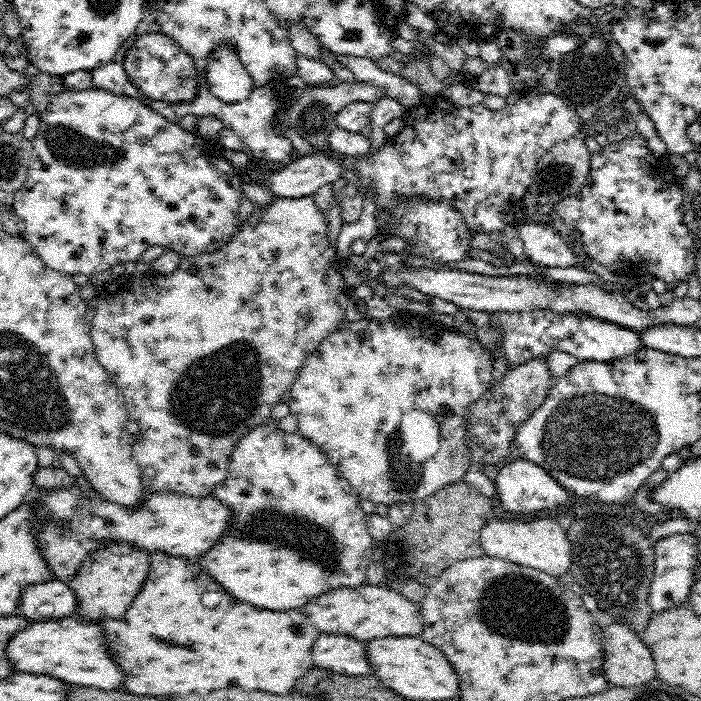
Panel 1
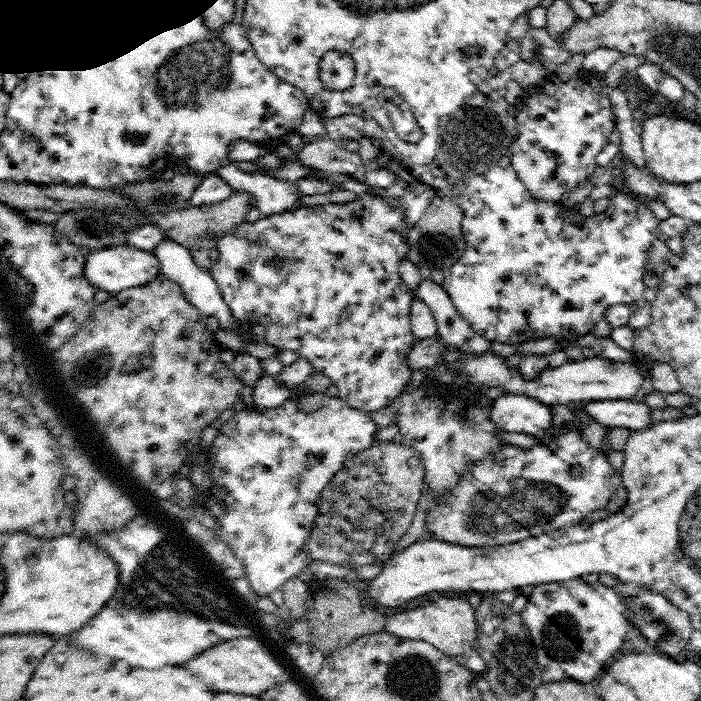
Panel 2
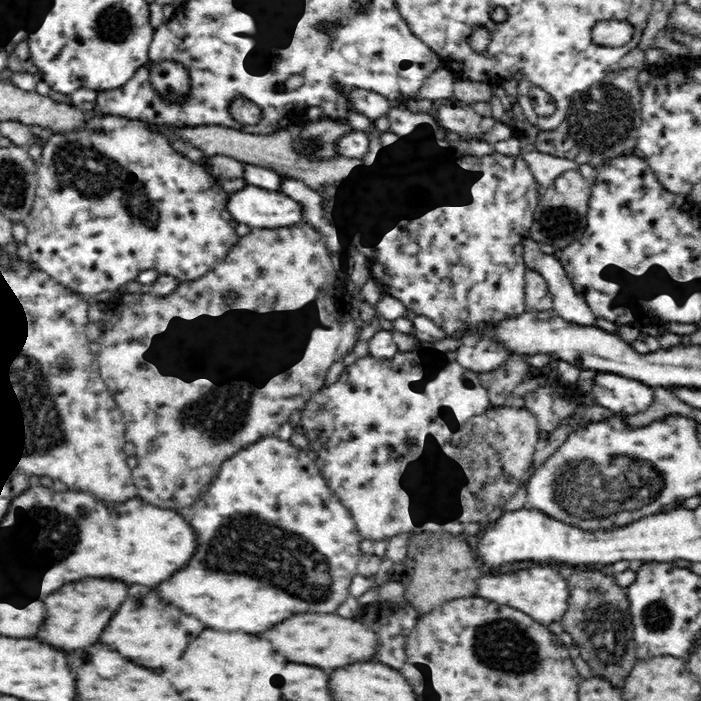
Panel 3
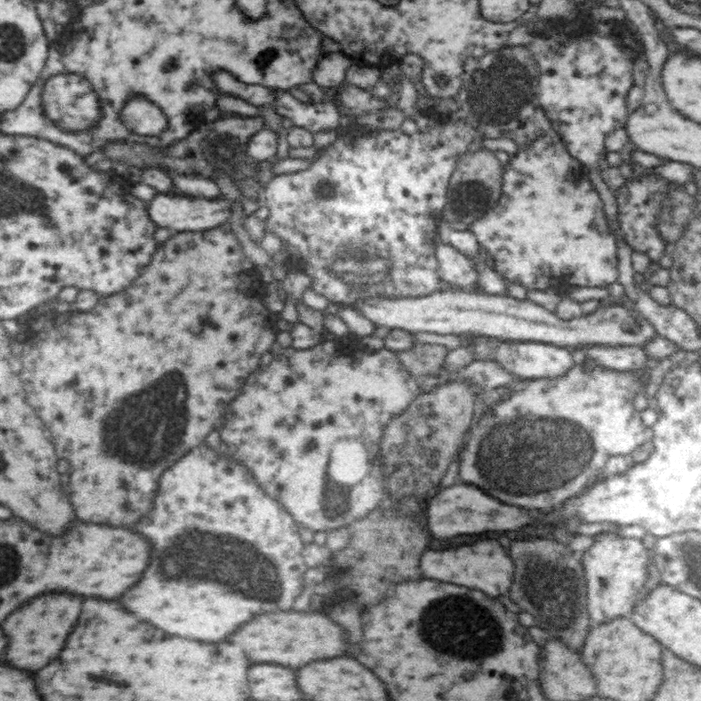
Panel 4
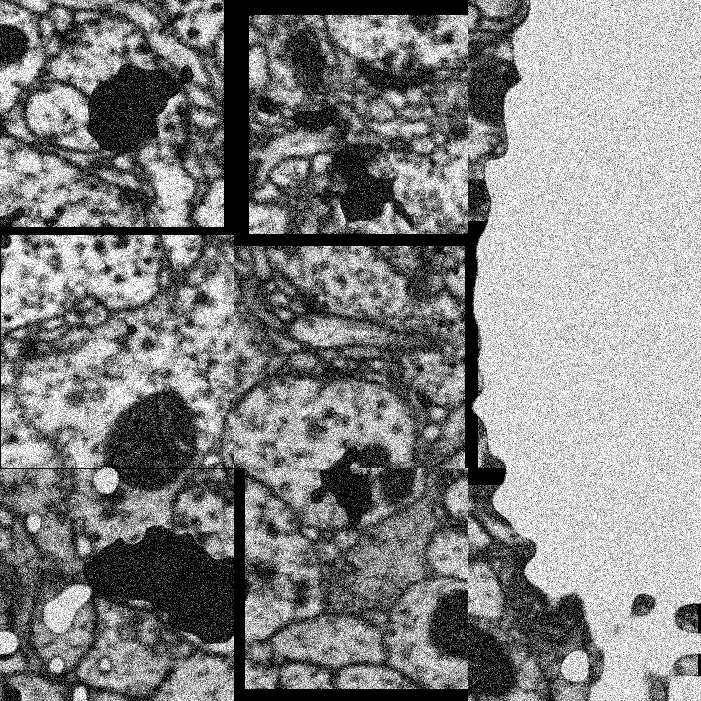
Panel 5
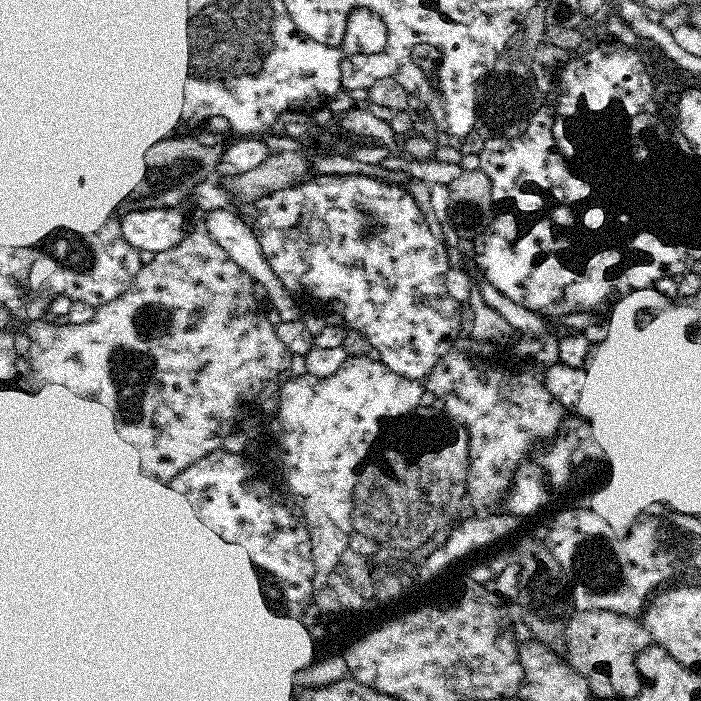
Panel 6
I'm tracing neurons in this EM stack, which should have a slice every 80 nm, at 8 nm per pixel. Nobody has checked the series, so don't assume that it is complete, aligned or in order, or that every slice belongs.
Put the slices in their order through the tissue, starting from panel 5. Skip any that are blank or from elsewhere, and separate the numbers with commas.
5, 1, 4, 3, 2, 6

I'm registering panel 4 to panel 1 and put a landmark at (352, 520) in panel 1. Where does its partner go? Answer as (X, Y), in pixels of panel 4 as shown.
(288, 550)

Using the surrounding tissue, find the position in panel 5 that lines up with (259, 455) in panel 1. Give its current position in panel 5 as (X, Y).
(193, 501)

